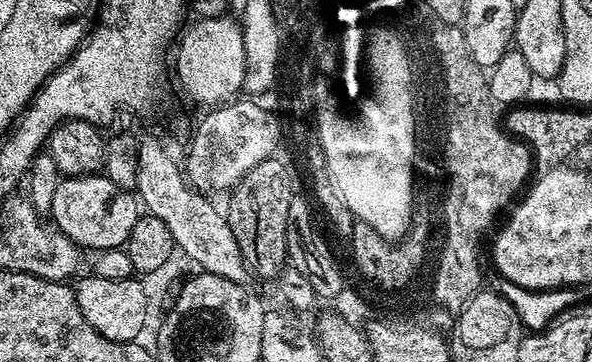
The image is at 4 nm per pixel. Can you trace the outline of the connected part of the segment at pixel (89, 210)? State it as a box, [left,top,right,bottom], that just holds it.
[50,173,141,253]

